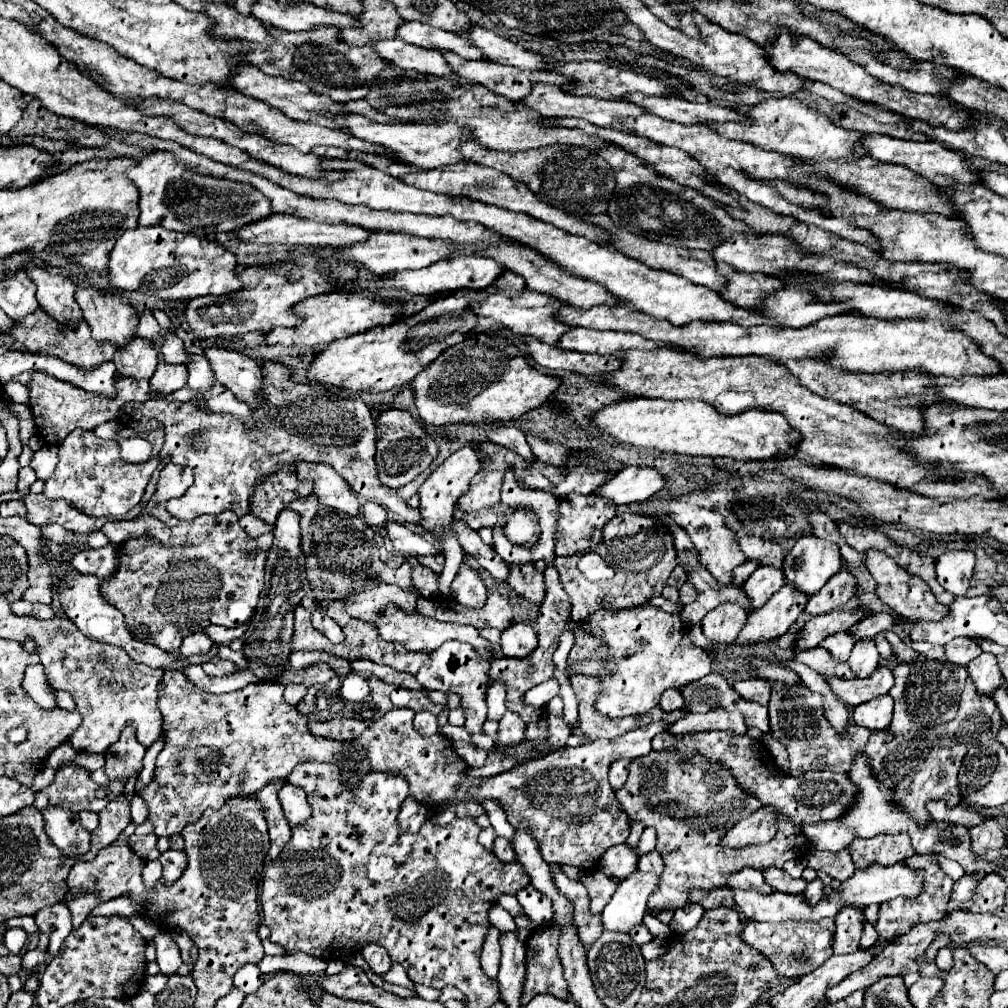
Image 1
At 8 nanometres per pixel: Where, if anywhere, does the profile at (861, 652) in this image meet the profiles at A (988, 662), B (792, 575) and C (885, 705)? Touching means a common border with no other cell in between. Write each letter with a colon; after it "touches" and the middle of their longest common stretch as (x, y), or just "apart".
A: apart
B: apart
C: apart

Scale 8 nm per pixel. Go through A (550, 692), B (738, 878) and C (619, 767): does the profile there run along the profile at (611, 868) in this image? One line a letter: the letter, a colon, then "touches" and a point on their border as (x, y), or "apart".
A: apart
B: apart
C: apart

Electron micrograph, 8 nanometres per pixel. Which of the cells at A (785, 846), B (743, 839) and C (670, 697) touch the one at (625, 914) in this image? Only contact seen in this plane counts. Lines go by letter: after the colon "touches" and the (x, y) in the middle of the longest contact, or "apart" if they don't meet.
A: touches (654, 892)
B: apart
C: apart

